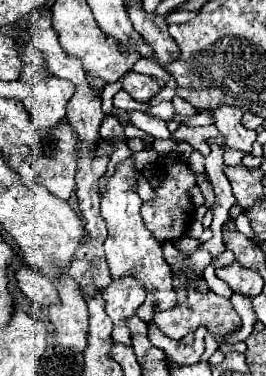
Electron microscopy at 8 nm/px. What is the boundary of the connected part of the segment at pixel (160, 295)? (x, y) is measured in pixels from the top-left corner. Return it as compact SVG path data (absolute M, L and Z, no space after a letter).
M126 159L116 165L116 173L108 177L106 191L100 191L100 215L106 221L108 237L104 241L106 261L112 279L120 279L126 275L136 277L144 283L146 291L158 299L156 311L172 309L176 305L176 291L174 291L174 277L168 263L162 257L162 247L154 239L154 235L144 227L140 207L142 199L136 193L136 179L140 171L134 167L134 159Z

